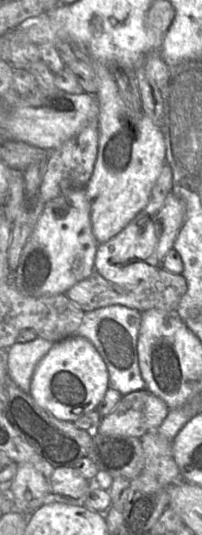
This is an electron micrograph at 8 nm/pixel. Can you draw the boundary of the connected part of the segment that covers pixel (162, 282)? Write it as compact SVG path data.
M162 267L137 285L111 283L94 270L89 277L73 285L64 294L84 312L110 305L123 305L144 312L150 309L176 311L186 291L186 279L181 274L171 273Z

